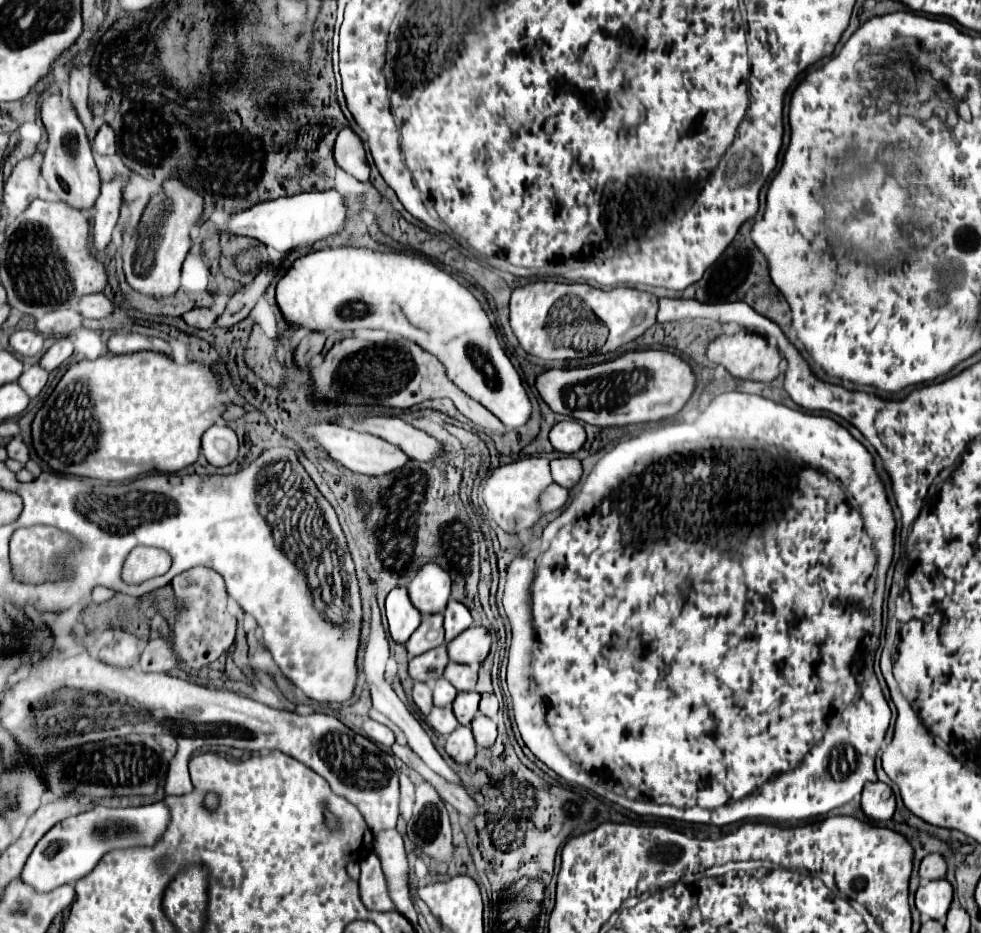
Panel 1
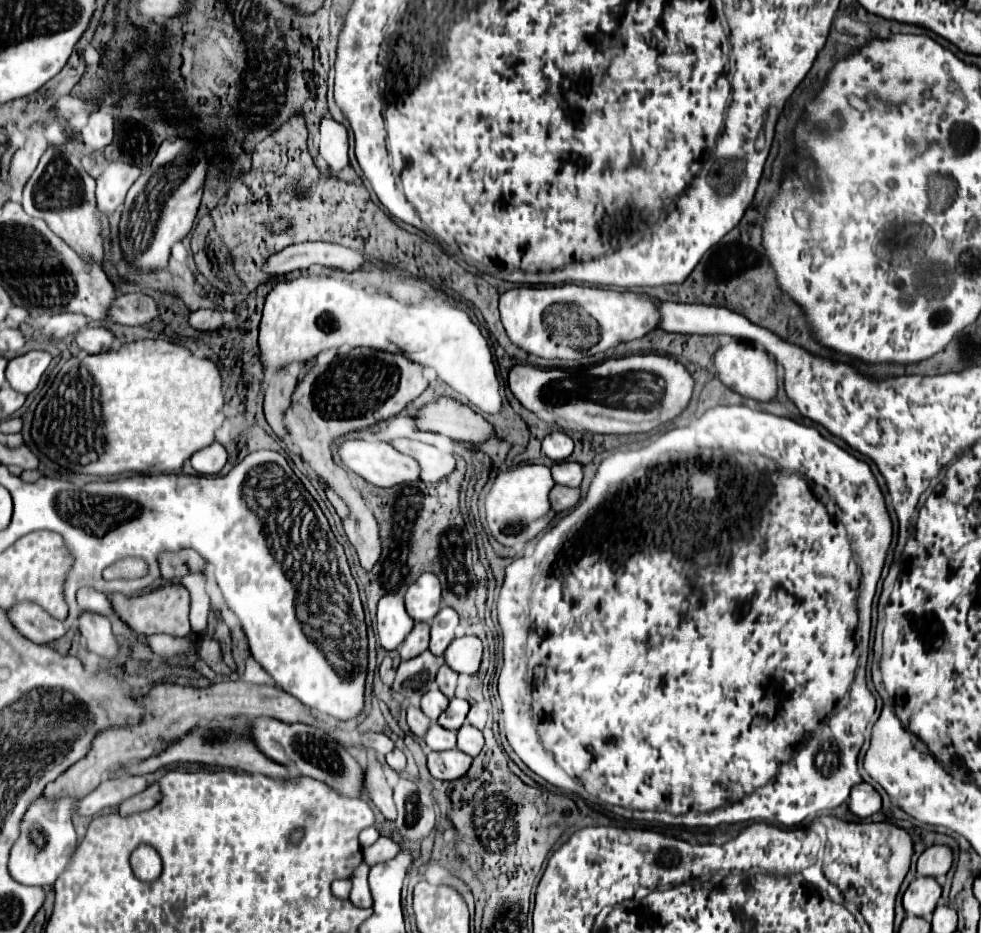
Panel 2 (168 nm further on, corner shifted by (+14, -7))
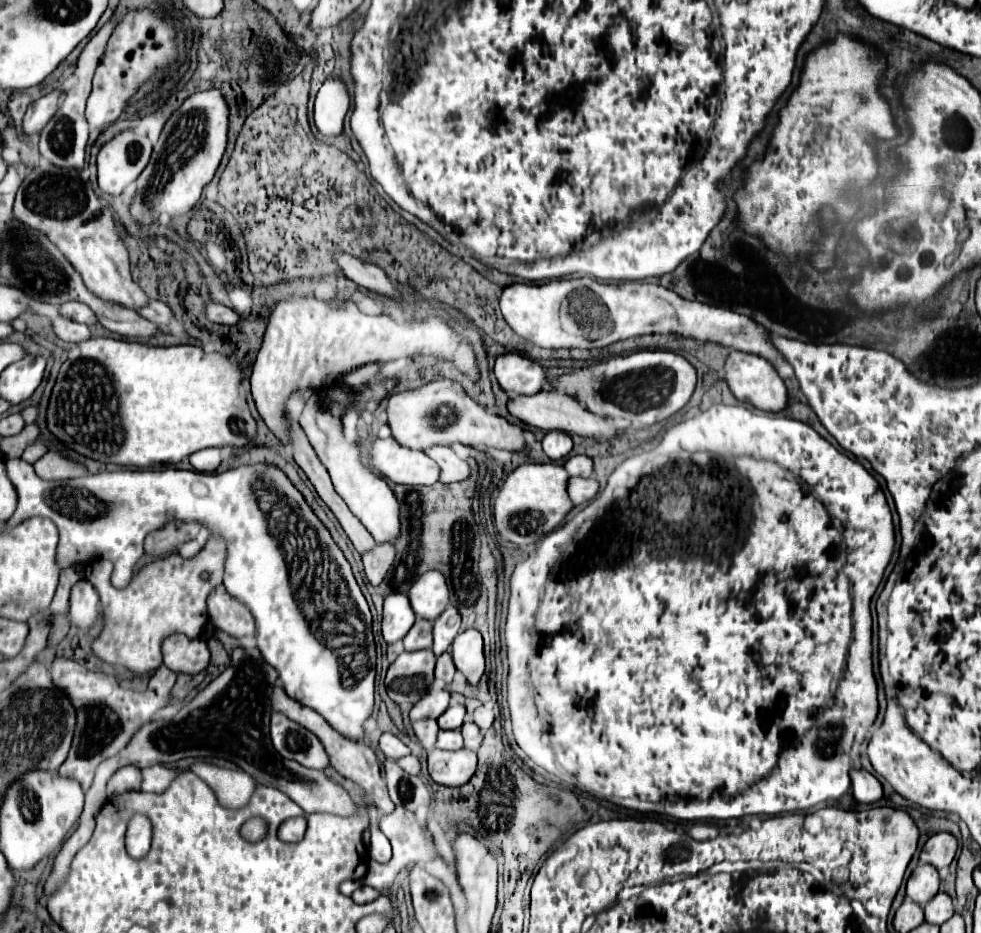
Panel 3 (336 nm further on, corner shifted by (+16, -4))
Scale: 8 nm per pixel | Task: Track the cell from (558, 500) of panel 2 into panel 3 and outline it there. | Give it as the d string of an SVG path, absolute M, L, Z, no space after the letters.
M570 477L570 481L568 481L568 495L574 501L574 505L582 505L582 503L594 499L598 489L600 489L600 483L594 477L588 477L588 479Z

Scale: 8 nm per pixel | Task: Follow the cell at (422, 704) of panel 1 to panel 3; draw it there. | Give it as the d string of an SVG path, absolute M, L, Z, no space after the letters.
M424 719L424 721L416 721L414 723L414 733L420 739L424 749L432 749L436 745L436 735L438 735L440 727L434 719Z

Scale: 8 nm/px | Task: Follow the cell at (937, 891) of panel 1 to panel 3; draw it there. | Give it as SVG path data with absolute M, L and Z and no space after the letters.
M918 865L908 879L906 895L918 905L926 905L938 893L938 871L932 865Z

